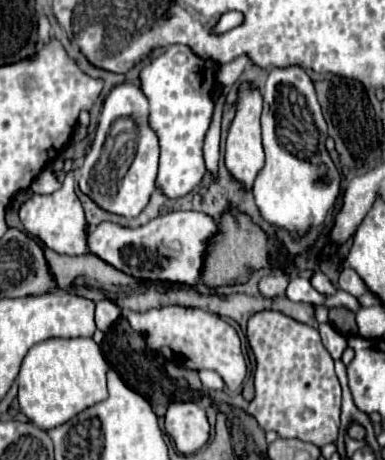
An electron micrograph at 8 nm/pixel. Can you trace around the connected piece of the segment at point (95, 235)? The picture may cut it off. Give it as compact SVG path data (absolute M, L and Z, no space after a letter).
M173 211L135 229L103 221L87 235L87 247L89 253L137 279L195 285L199 283L199 267L203 263L207 239L215 233L217 221L213 217L195 211Z

